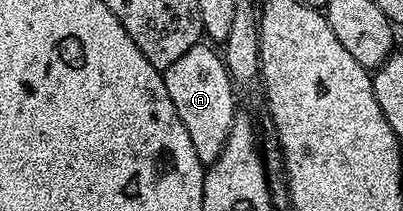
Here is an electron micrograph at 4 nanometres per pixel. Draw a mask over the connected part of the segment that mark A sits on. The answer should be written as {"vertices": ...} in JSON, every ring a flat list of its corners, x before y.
{"vertices":[[208,43,190,47,186,55,180,56,175,63,170,63,170,67,162,70,166,92,174,103,174,111,178,111,178,119,182,119,186,126,190,143,194,143,194,152,205,167,212,165,218,155,222,155,230,127,238,116,234,82,223,56,211,48,215,49]]}

